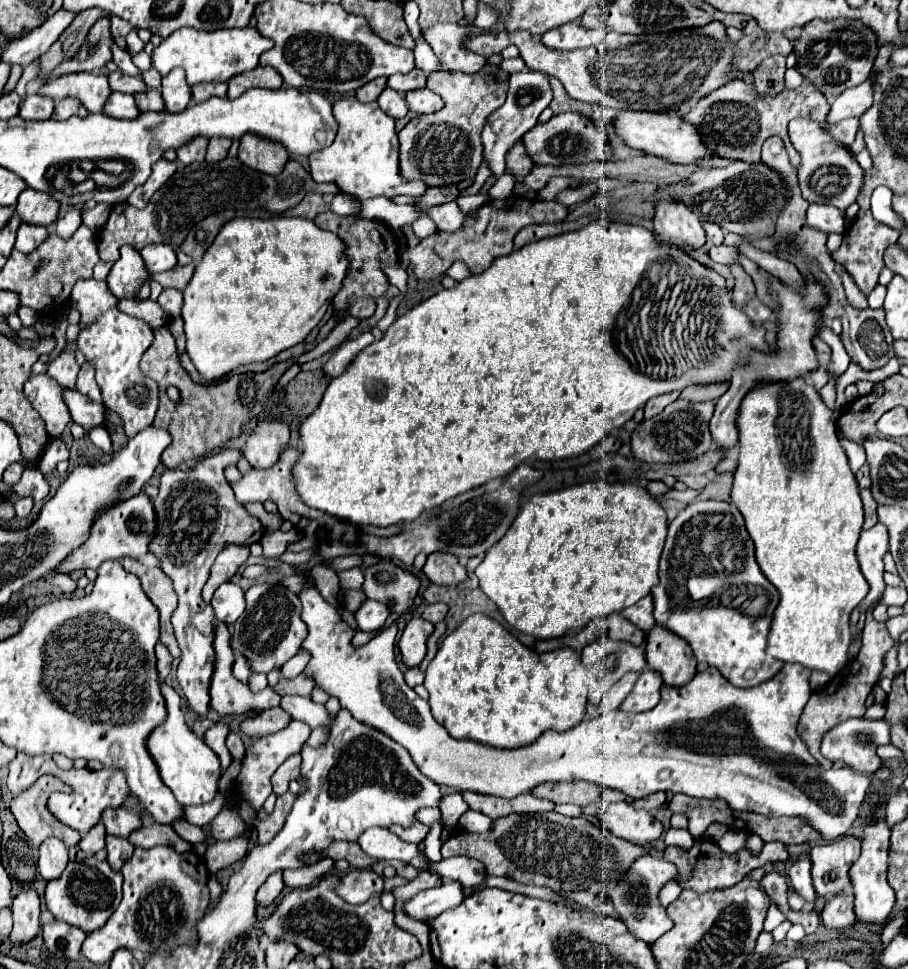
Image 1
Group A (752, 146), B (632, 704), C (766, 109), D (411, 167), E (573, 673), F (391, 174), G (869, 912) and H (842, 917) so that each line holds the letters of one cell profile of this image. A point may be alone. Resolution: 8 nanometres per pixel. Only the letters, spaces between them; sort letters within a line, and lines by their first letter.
A C
B
D
E
F
G
H

